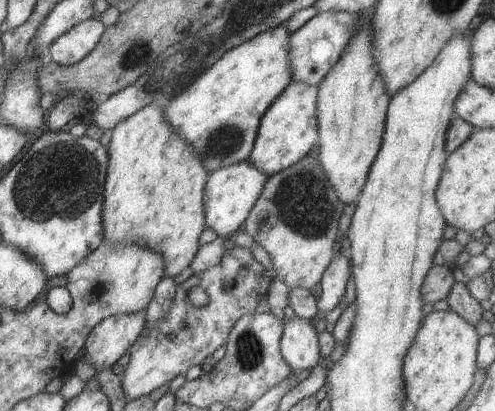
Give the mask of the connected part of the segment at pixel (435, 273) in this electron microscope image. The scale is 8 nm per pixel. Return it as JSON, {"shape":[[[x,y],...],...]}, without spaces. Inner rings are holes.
{"shape":[[[432,264],[424,274],[419,287],[420,299],[423,303],[434,303],[445,299],[455,282],[452,278],[451,266],[437,266]]]}

